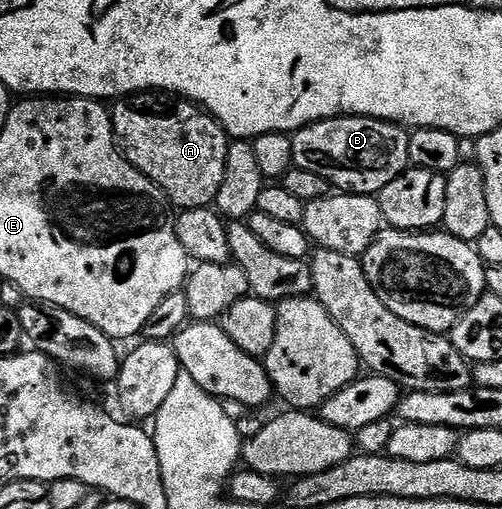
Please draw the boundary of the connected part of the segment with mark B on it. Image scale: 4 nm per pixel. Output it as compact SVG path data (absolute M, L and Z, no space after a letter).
M334 116L306 124L291 136L294 167L321 174L332 189L343 194L375 196L393 178L407 171L409 138L411 132L402 124L390 124L388 120L375 120L372 116Z

